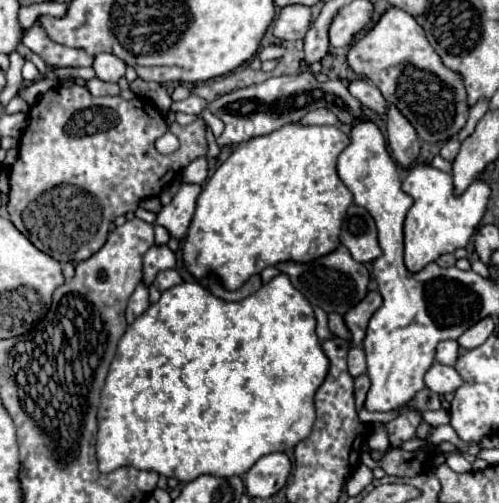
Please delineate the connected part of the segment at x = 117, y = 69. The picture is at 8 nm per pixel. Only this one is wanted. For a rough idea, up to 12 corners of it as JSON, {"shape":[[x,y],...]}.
{"shape":[[97,54],[97,78],[117,82],[125,76],[125,62],[113,54]]}

